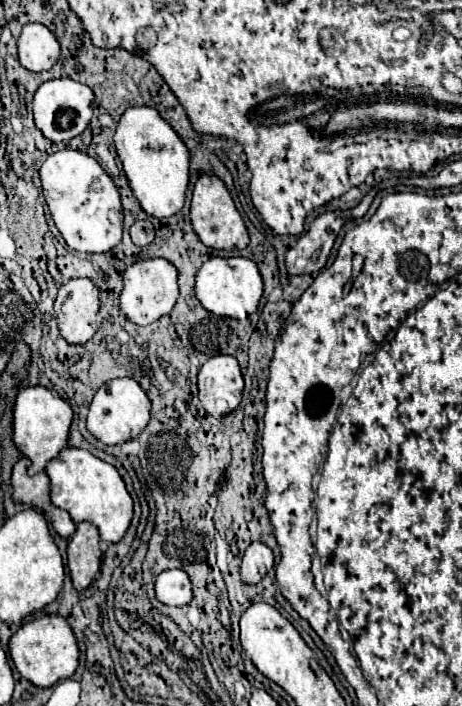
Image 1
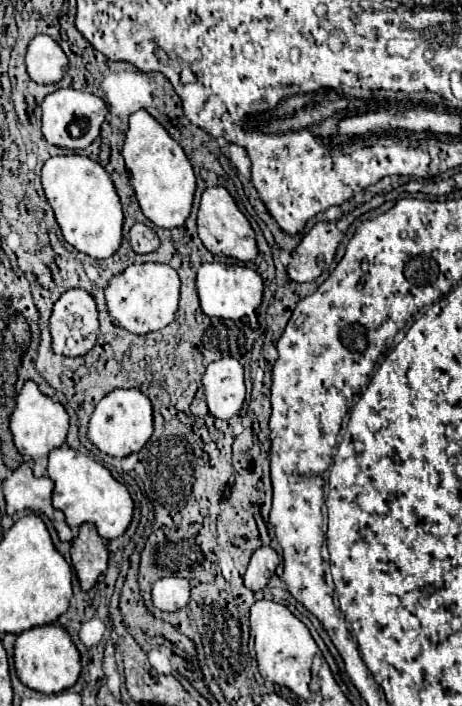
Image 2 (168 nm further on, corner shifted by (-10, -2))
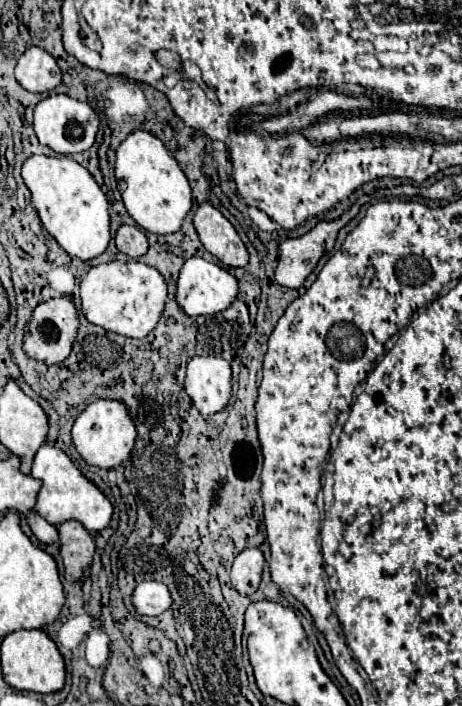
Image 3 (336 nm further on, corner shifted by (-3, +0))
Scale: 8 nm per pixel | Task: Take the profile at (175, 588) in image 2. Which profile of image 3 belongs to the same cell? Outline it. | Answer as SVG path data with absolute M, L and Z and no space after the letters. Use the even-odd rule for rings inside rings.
M142 581L132 593L132 603L140 615L160 615L172 605L172 597L166 585L158 581Z

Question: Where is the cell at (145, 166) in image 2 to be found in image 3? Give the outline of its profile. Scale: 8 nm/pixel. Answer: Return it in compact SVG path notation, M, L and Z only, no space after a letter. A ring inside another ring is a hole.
M136 131L116 149L116 179L128 215L146 231L156 235L176 233L192 207L192 195L186 175L176 159L164 149L164 143L152 133Z

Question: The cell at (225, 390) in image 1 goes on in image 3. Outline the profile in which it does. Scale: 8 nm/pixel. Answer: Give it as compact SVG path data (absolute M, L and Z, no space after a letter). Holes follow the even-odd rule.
M192 357L186 367L184 389L202 415L222 411L232 393L232 369L222 357Z

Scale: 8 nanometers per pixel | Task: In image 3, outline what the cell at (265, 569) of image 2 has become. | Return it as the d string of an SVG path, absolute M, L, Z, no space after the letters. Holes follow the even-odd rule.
M256 547L244 549L232 565L230 577L232 577L232 585L240 595L254 595L260 579L262 579L262 567L264 567L264 557L262 551Z

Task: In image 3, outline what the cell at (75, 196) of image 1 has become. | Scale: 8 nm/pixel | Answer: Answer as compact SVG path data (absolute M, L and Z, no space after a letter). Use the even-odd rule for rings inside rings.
M30 155L22 165L22 179L30 189L30 201L44 229L70 257L90 261L106 251L110 243L108 201L86 167L70 157Z

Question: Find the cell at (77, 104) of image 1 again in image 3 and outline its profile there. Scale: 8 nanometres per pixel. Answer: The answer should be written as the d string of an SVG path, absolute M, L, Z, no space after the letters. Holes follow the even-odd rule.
M52 93L44 101L40 101L40 105L36 105L36 111L34 111L34 131L38 135L38 141L62 155L90 149L98 133L98 125L100 125L100 119L92 111L92 107L68 95Z

